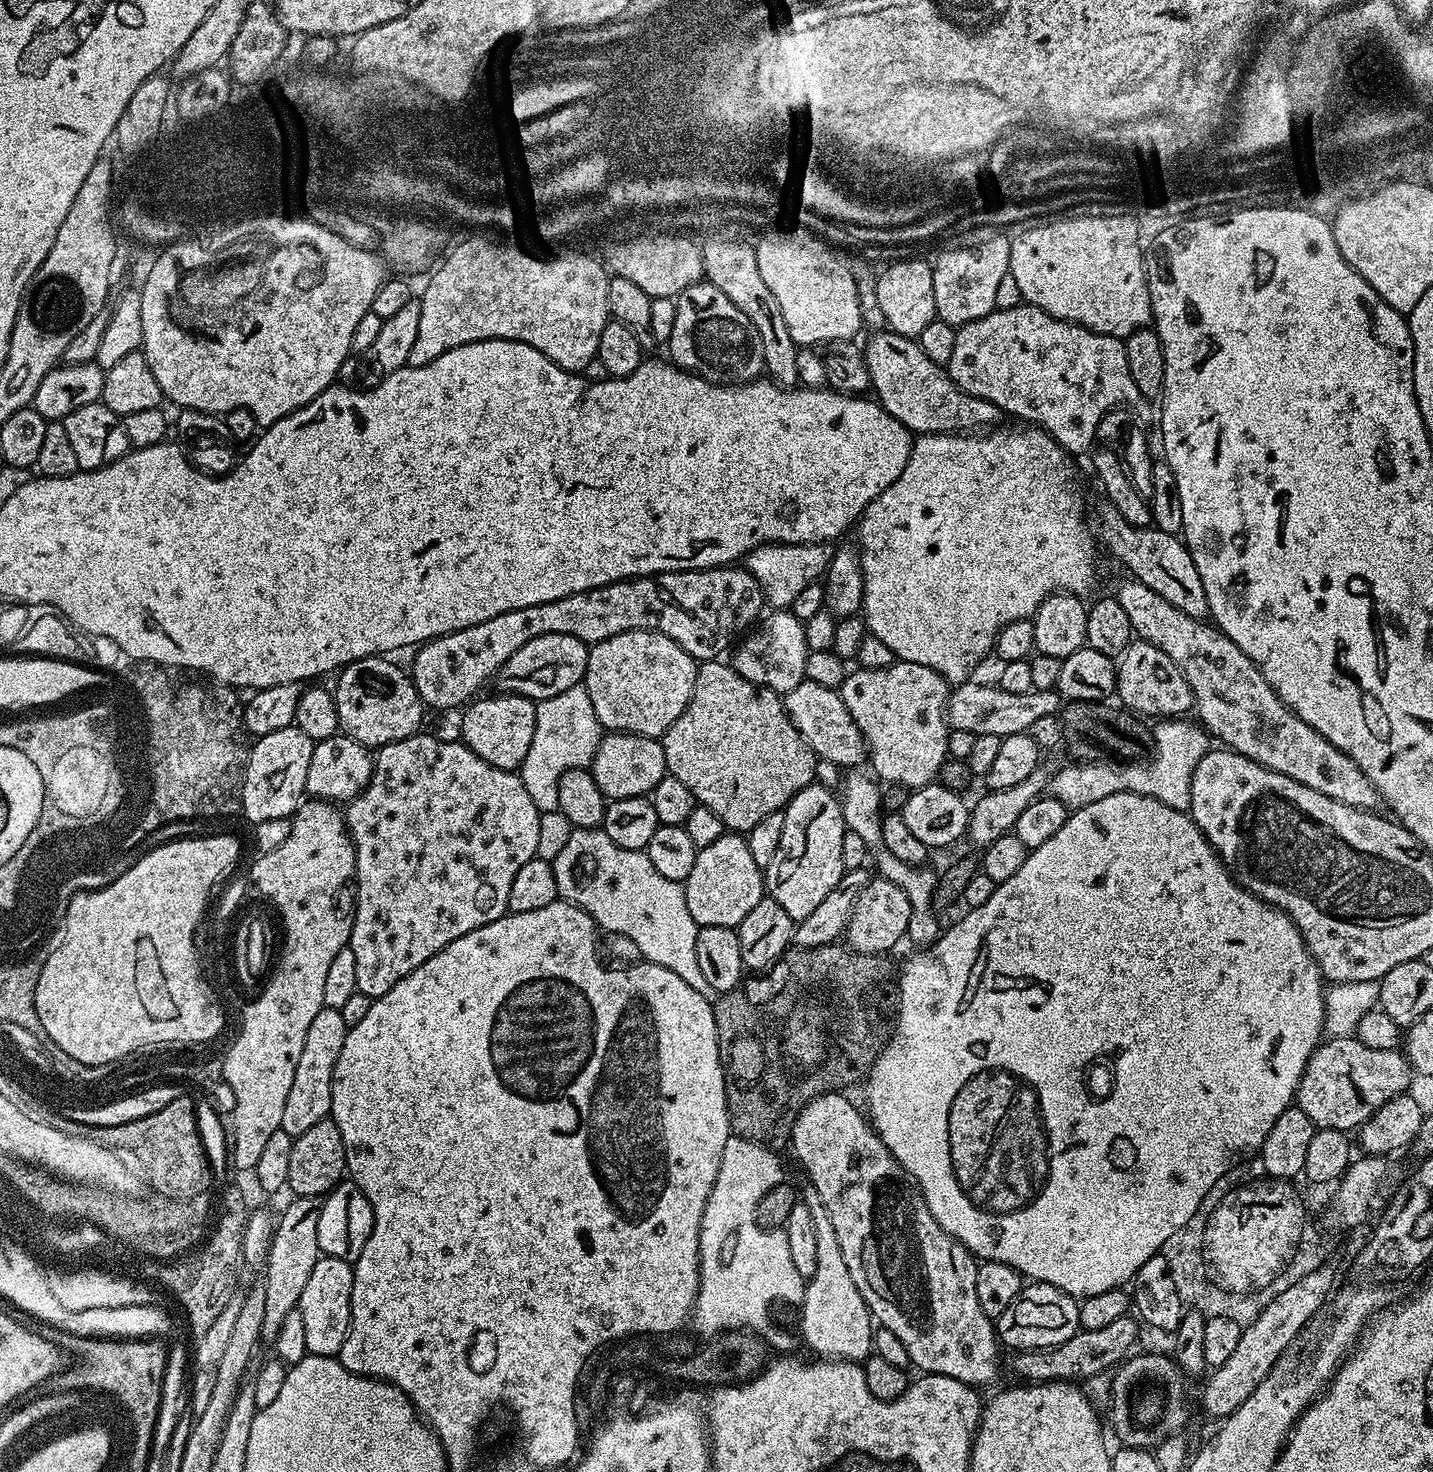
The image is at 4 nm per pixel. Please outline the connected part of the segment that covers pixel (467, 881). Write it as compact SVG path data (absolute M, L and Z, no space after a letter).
M417 734L410 738L402 738L398 742L384 744L374 752L374 771L372 781L363 792L358 793L346 804L346 823L348 833L352 836L352 844L356 848L356 878L354 891L356 894L356 913L352 936L348 940L348 947L354 950L356 976L358 986L356 991L373 998L386 994L406 974L413 972L422 962L426 962L438 950L442 950L454 938L462 938L462 934L470 934L478 926L486 926L498 917L508 912L510 902L510 885L518 875L518 870L526 866L526 862L537 859L540 848L540 820L541 812L534 806L526 786L522 786L516 772L498 770L498 766L490 766L474 754L459 739L439 740L436 736Z

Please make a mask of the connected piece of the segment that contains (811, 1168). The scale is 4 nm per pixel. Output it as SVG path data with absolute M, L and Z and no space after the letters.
M843 1091L827 1092L811 1100L801 1110L794 1122L790 1148L791 1151L796 1151L796 1156L800 1159L805 1174L808 1175L805 1176L807 1183L812 1184L814 1190L818 1190L818 1198L822 1198L822 1206L826 1206L826 1214L830 1214L830 1222L838 1234L839 1244L842 1245L842 1259L846 1261L846 1270L850 1270L850 1278L854 1278L854 1286L858 1286L858 1294L862 1294L862 1298L866 1302L868 1311L872 1313L875 1323L881 1328L890 1330L890 1334L894 1334L894 1338L898 1338L898 1342L902 1342L902 1346L906 1346L909 1361L913 1365L917 1364L921 1368L919 1370L921 1373L949 1376L958 1382L973 1386L990 1383L1000 1372L1000 1360L996 1355L1002 1352L1002 1348L998 1343L993 1317L987 1316L982 1310L982 1306L978 1306L977 1257L973 1256L959 1240L956 1240L950 1234L946 1234L946 1230L942 1230L942 1226L938 1226L934 1214L930 1214L923 1196L920 1195L919 1188L909 1179L904 1169L900 1167L900 1163L886 1150L884 1143L870 1127L865 1113L861 1109L859 1112L844 1096L847 1095Z

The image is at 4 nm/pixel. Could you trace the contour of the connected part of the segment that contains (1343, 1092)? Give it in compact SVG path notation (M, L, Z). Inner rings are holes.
M1355 1035L1333 1036L1316 1047L1300 1085L1295 1103L1317 1128L1351 1133L1371 1118L1383 1104L1405 1095L1414 1073L1407 1055L1400 1050L1373 1050Z

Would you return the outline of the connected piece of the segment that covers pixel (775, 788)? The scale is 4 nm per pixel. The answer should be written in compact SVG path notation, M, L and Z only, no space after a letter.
M719 659L706 660L697 667L694 694L690 698L686 710L678 718L678 722L674 722L674 726L670 726L670 730L664 732L662 743L666 754L667 775L678 778L678 782L684 783L690 789L690 794L694 794L697 804L714 810L714 814L718 814L718 818L722 818L725 829L731 830L736 834L746 834L754 826L758 826L758 822L762 822L762 818L787 808L794 798L794 794L798 794L798 790L802 790L807 784L815 781L818 757L813 752L812 747L802 738L802 734L798 734L794 722L790 722L788 712L784 708L784 701L779 695L768 688L763 688L762 685L748 682L746 678L742 678L741 674L735 672L731 663L720 663Z

